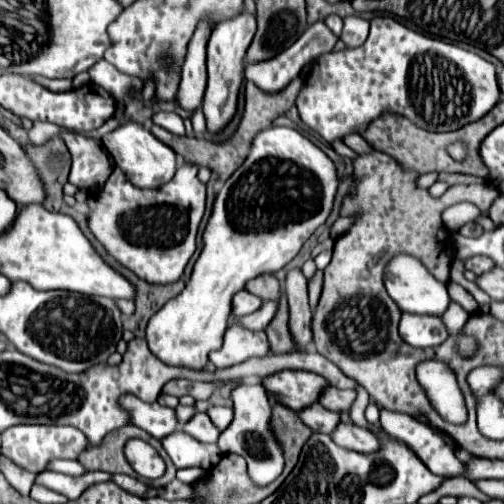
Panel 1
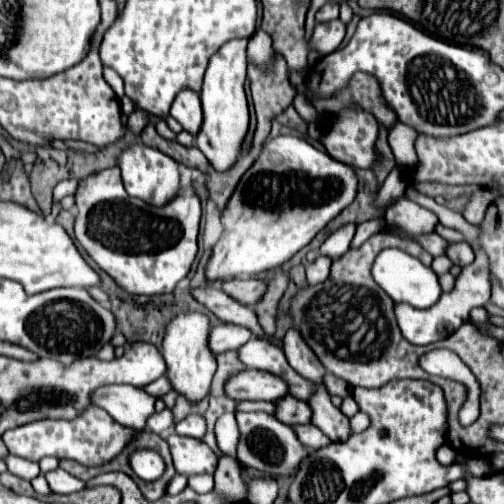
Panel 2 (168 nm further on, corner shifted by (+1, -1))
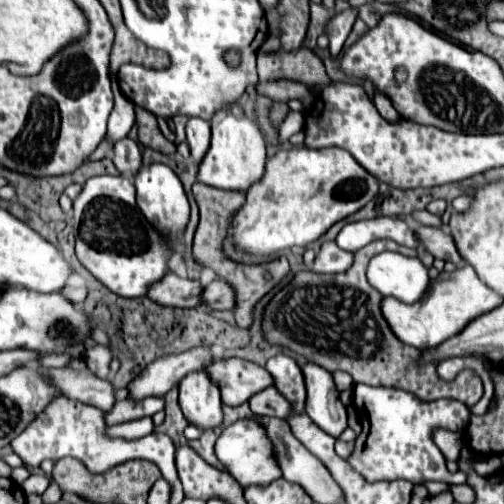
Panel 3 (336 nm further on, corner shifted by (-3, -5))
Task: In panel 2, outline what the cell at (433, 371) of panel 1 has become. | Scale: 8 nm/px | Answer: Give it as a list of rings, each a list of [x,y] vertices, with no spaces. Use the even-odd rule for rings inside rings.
[[[434,349],[420,359],[420,367],[430,375],[440,375],[464,383],[468,387],[468,395],[474,395],[474,407],[480,405],[480,383],[476,383],[474,373],[456,353],[446,349]]]

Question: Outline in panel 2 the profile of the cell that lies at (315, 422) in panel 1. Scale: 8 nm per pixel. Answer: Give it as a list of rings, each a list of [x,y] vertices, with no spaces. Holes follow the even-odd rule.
[[[292,395],[288,397],[282,397],[282,401],[274,403],[276,405],[276,413],[274,417],[286,425],[304,425],[304,423],[310,423],[310,417],[312,417],[312,411],[308,407],[306,401],[300,401]]]

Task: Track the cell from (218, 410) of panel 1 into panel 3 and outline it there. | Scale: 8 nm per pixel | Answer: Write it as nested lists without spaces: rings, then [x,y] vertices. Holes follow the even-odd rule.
[[[240,419],[228,427],[224,427],[222,435],[216,441],[216,457],[226,465],[228,473],[246,489],[252,485],[270,485],[272,481],[280,479],[280,471],[276,469],[276,461],[272,461],[272,445],[264,437],[260,425],[252,419]]]

